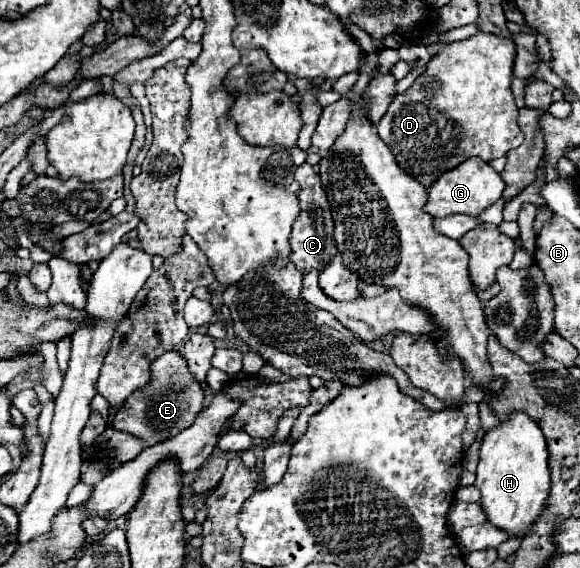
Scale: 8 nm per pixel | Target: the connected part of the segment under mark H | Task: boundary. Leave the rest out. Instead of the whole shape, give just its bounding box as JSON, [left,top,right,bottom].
[475,414,551,534]

